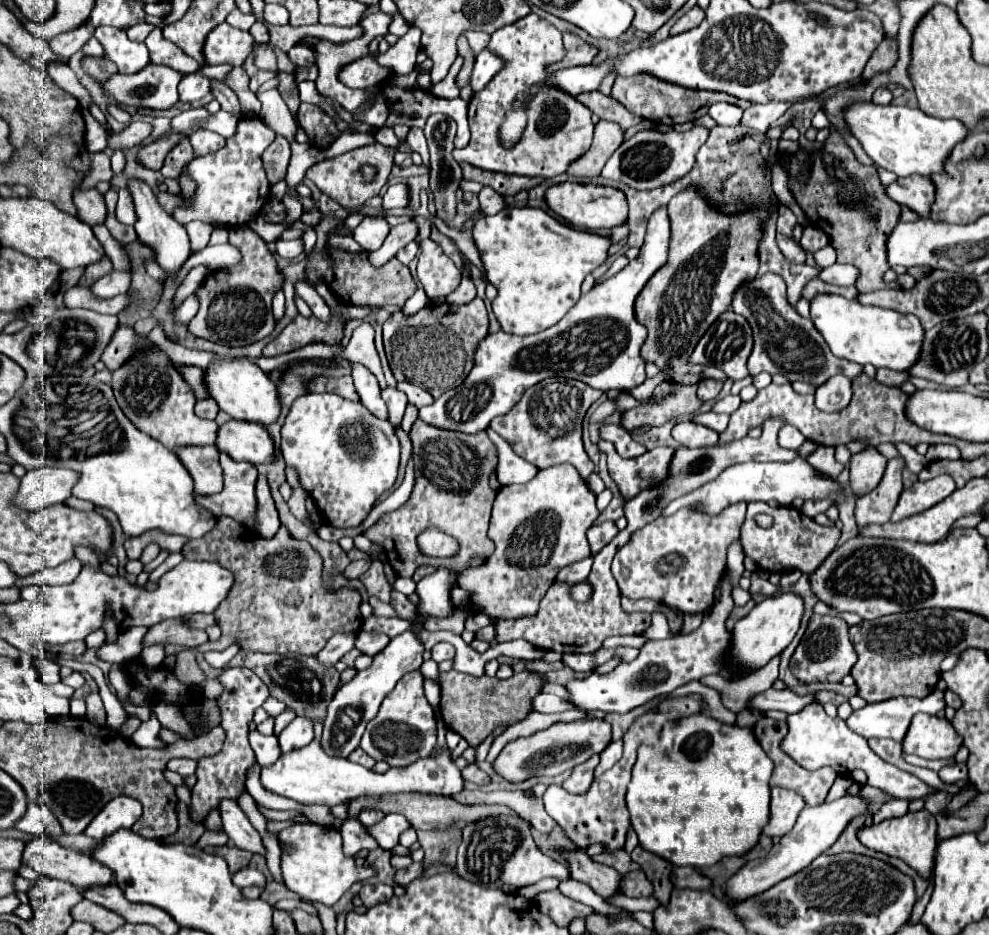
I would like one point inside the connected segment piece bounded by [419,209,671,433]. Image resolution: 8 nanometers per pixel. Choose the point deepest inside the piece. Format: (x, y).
(598, 341)

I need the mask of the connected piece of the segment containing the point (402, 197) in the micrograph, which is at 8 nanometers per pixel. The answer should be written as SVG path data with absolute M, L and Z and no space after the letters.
M403 183L391 185L387 193L383 195L383 207L385 209L405 209L409 203L409 187Z

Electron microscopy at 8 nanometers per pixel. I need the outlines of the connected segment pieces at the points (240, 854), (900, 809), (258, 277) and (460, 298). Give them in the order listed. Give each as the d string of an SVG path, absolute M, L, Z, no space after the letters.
M227 845L221 847L221 849L217 847L217 855L221 855L227 861L231 873L237 873L239 869L247 867L249 861L251 861L251 857L253 857L249 851L243 851L239 847L227 847Z
M889 799L881 805L881 809L873 815L873 821L879 823L887 817L903 817L903 813L909 811L909 799Z
M245 225L231 227L229 229L229 241L233 241L233 245L241 251L243 261L239 265L235 265L235 267L215 271L211 277L207 277L201 283L201 287L197 289L201 307L199 307L199 313L189 323L189 331L193 335L209 339L213 343L221 343L221 345L229 345L229 347L243 347L243 345L257 343L257 341L261 341L261 339L265 339L267 335L273 333L276 321L275 317L273 317L273 311L271 311L271 299L273 299L273 293L283 287L283 275L277 269L275 257L267 249L265 241L255 231L251 231L249 227L245 227Z
M463 263L463 267L461 267L461 283L455 289L455 293L449 293L449 297L445 301L463 305L463 303L469 303L473 297L475 297L475 285L471 281L471 271L469 271L467 263Z

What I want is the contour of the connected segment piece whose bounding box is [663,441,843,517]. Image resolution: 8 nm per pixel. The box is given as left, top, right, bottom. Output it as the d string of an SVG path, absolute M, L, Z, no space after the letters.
M805 441L799 449L797 449L797 457L793 461L775 461L775 463L739 463L739 465L731 465L727 467L717 479L705 483L703 487L695 489L693 493L673 501L665 511L663 515L669 515L669 513L675 513L683 507L689 507L689 509L697 509L701 513L707 513L707 515L719 515L725 507L733 505L733 503L739 503L739 501L745 501L745 503L751 503L751 501L777 501L779 505L791 505L793 499L833 499L833 503L837 505L839 499L843 497L841 491L839 491L839 485L835 483L835 479L829 479L829 477L821 477L811 465L807 462L807 457L817 449L815 443L811 441Z

